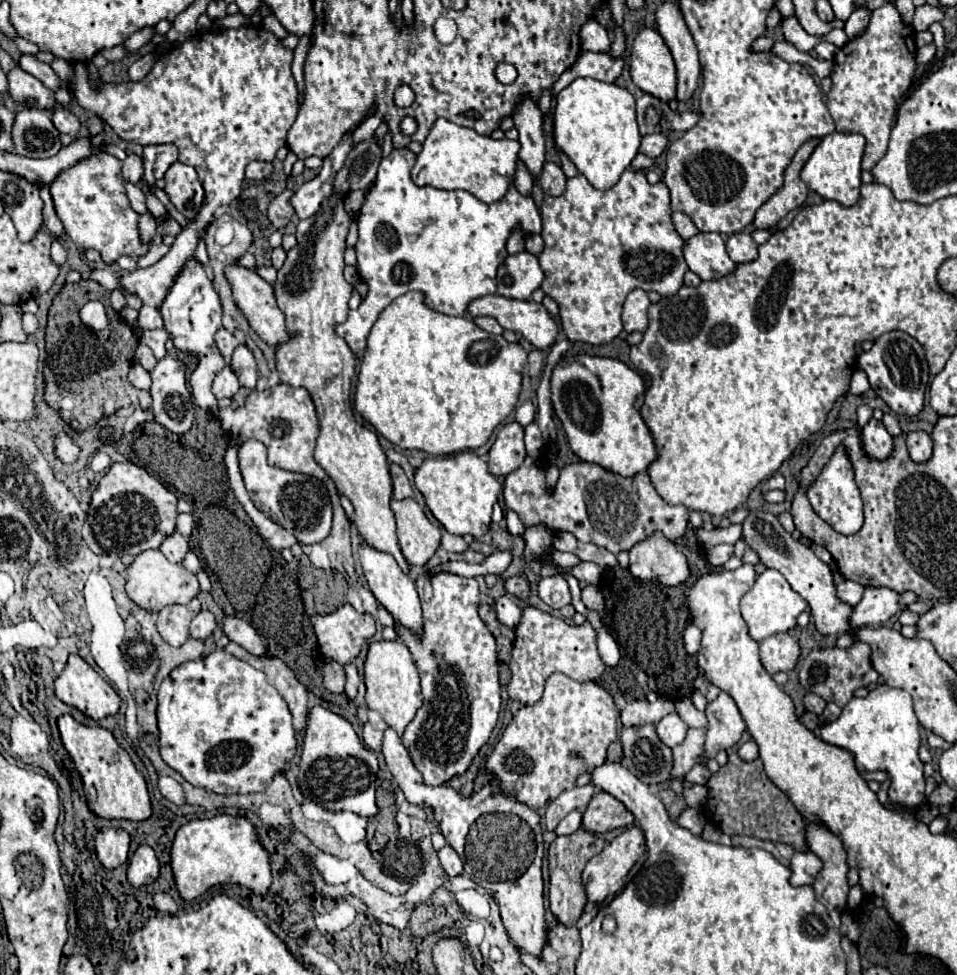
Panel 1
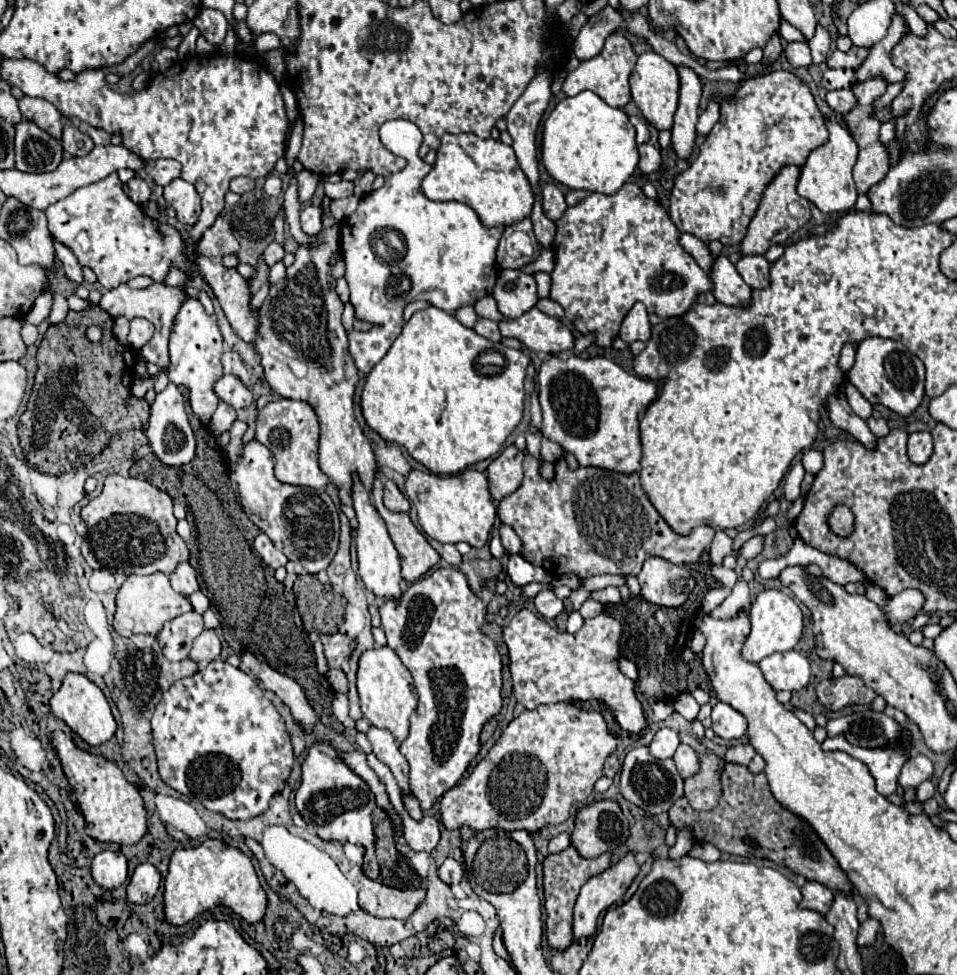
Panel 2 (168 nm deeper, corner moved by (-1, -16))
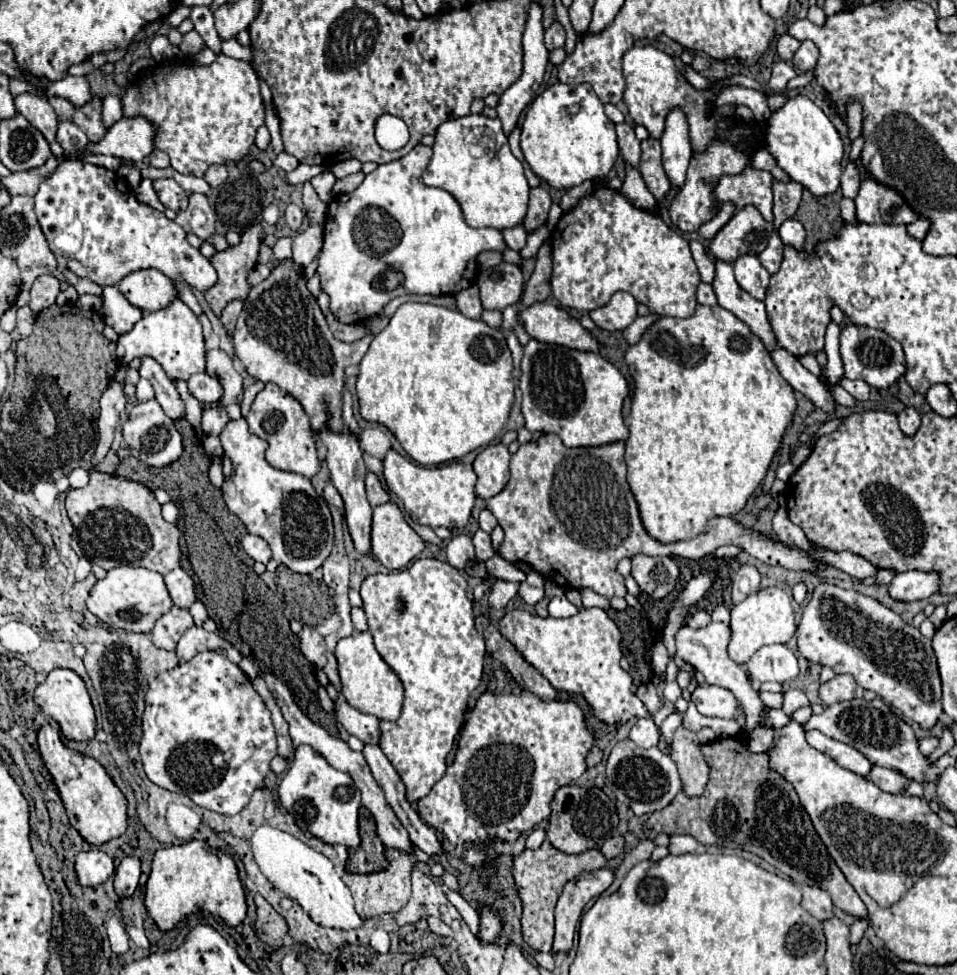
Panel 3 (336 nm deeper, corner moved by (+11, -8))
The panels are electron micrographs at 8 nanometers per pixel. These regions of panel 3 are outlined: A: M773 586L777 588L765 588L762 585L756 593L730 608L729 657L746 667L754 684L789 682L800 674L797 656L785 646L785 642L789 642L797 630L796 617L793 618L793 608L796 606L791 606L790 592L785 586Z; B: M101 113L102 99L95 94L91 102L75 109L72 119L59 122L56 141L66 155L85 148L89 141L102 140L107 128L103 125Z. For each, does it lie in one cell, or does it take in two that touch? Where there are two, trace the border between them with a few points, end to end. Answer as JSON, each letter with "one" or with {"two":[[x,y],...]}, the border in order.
{"A":{"two":[[784,644],[770,643],[763,645],[745,662],[745,665]]},"B":{"two":[[72,119],[81,130],[90,140]]}}

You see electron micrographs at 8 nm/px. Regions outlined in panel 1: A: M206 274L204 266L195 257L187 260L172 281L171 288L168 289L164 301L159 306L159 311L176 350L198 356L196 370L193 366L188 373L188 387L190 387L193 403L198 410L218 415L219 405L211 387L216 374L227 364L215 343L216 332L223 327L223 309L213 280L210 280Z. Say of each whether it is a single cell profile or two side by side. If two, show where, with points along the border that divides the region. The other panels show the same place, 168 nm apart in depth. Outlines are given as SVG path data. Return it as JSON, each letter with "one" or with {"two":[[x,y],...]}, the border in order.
{"A":"one"}

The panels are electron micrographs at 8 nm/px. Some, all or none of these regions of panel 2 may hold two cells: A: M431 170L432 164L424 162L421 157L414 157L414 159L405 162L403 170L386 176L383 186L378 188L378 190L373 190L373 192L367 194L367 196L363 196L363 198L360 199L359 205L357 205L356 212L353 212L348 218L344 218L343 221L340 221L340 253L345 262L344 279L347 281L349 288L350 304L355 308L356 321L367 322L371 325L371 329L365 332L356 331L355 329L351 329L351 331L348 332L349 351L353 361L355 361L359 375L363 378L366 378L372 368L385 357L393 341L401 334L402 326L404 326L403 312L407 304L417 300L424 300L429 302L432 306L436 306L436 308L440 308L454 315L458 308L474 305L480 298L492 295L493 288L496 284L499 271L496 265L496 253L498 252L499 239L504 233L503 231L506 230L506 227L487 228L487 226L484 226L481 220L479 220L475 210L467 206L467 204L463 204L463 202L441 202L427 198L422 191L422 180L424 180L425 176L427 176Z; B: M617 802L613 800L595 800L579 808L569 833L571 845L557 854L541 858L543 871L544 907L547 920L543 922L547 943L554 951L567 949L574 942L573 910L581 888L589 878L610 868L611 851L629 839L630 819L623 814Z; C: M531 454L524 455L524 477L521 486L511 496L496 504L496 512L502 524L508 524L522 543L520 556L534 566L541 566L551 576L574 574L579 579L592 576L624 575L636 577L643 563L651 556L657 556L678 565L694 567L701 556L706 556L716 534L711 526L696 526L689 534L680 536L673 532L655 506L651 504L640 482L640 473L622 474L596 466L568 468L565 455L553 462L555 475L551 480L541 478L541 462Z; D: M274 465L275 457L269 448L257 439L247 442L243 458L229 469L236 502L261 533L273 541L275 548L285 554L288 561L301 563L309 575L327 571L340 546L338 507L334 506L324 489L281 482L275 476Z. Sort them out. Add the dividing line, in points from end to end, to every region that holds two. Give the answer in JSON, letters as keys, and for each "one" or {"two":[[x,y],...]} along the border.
{"A":"one","B":{"two":[[570,845],[586,858],[597,857],[604,851],[610,851]]},"C":"one","D":"one"}

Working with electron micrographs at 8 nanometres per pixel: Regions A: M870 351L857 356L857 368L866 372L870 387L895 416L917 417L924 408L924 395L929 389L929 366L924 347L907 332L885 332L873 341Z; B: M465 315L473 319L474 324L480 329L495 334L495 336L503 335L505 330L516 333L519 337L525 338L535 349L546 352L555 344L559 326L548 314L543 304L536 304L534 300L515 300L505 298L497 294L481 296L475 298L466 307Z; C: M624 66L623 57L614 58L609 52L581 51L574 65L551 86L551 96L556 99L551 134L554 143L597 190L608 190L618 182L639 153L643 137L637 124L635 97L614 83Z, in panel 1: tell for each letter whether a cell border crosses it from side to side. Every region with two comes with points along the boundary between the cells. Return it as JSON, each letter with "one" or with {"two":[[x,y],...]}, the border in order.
{"A":"one","B":{"two":[[473,319],[480,315],[488,315],[505,329]]},"C":{"two":[[613,83],[588,76],[576,77],[553,97]]}}

